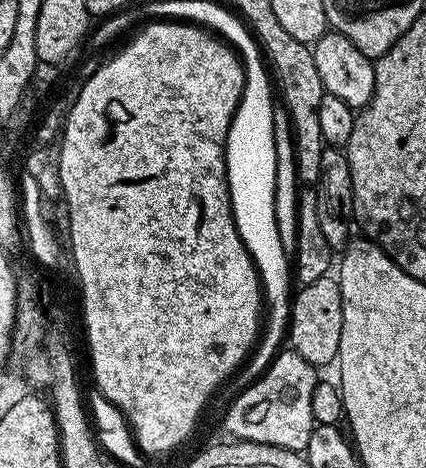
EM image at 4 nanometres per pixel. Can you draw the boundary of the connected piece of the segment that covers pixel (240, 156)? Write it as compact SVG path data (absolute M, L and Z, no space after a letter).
M252 33L245 38L245 44L241 44L241 47L236 51L239 53L243 48L245 48L245 51L240 55L246 69L245 94L241 97L240 106L238 106L235 118L232 120L232 124L228 130L228 141L225 144L225 170L228 174L229 197L232 202L232 214L235 218L236 228L239 230L240 237L244 240L245 248L248 250L249 256L256 265L258 276L261 279L266 320L258 346L250 359L250 362L252 361L251 364L249 366L247 364L234 379L234 382L236 381L235 388L239 390L248 388L250 384L253 384L265 372L271 361L282 349L286 336L288 335L289 314L292 308L291 301L293 297L292 289L290 288L289 290L289 280L291 284L289 256L287 249L282 246L279 239L278 223L275 222L275 94L262 53L253 52L253 56L249 56L249 50L260 50L260 45Z

